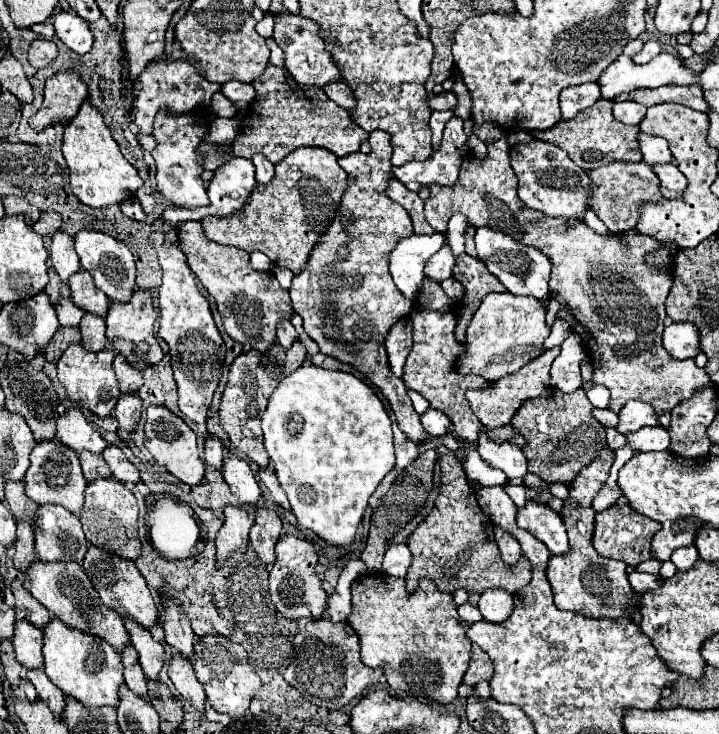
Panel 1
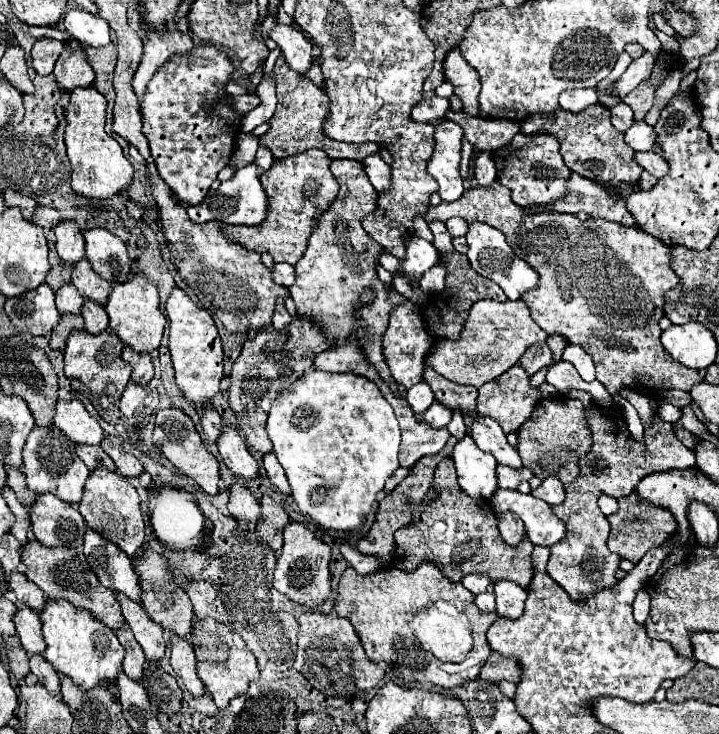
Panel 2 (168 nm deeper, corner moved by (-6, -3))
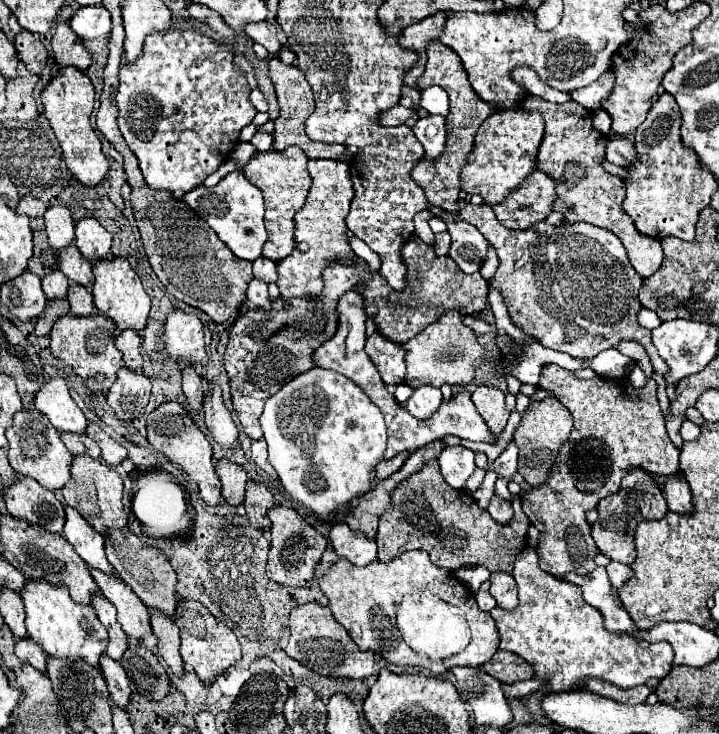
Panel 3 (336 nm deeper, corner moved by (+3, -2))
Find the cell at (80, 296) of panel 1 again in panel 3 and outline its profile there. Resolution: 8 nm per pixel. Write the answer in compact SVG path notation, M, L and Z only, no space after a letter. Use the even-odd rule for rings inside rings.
M74 243L60 251L58 267L70 281L76 281L76 283L92 289L92 279L94 279L92 263L82 257L82 253L78 251L78 247Z

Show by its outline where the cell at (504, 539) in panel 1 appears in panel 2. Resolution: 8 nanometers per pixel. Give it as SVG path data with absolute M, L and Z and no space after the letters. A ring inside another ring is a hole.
M505 512L499 516L499 532L509 546L517 546L525 538L525 528L519 516L513 516L511 512Z

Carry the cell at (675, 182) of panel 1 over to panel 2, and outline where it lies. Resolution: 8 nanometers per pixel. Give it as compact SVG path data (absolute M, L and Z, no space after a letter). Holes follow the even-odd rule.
M635 152L635 160L639 166L643 166L655 178L663 178L669 174L669 164L657 152Z

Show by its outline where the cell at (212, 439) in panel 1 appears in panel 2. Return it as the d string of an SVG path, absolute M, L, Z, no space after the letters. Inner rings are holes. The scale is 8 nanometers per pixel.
M213 406L205 408L205 412L203 412L203 416L201 416L201 424L203 424L203 434L205 434L211 442L217 442L219 436L221 436L223 420L221 420L221 416L215 412Z

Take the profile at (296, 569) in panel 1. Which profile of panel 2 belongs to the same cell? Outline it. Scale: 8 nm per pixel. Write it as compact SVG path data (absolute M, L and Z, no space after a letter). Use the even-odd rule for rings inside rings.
M289 522L283 530L285 544L281 548L281 556L275 566L273 586L285 594L289 600L305 606L307 610L313 610L315 606L321 606L331 596L331 576L329 576L329 558L331 548L317 540L313 532L299 522Z

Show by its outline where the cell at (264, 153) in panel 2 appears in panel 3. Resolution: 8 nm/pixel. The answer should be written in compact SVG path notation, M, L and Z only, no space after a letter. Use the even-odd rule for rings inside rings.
M258 129L250 143L256 147L256 151L268 151L272 147L272 135L266 133L266 131L262 131L262 129Z

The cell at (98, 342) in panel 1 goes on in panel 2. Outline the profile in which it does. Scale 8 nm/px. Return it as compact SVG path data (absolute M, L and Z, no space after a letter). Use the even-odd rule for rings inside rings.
M85 300L83 308L81 308L81 316L85 318L85 330L89 334L101 334L109 328L109 318L107 318L105 308L91 300Z

